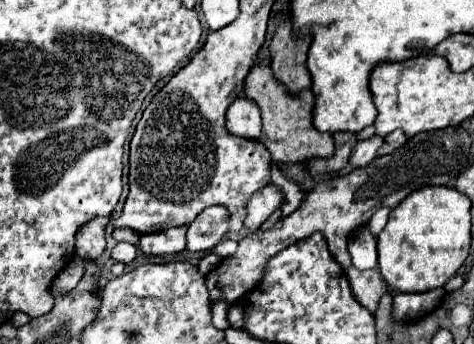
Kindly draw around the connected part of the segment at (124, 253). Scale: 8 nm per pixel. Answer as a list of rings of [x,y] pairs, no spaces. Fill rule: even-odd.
[[[119,242],[119,244],[113,248],[111,256],[113,256],[113,260],[117,260],[117,262],[129,264],[129,262],[137,256],[137,246],[135,246],[135,244],[129,244],[129,242]]]

